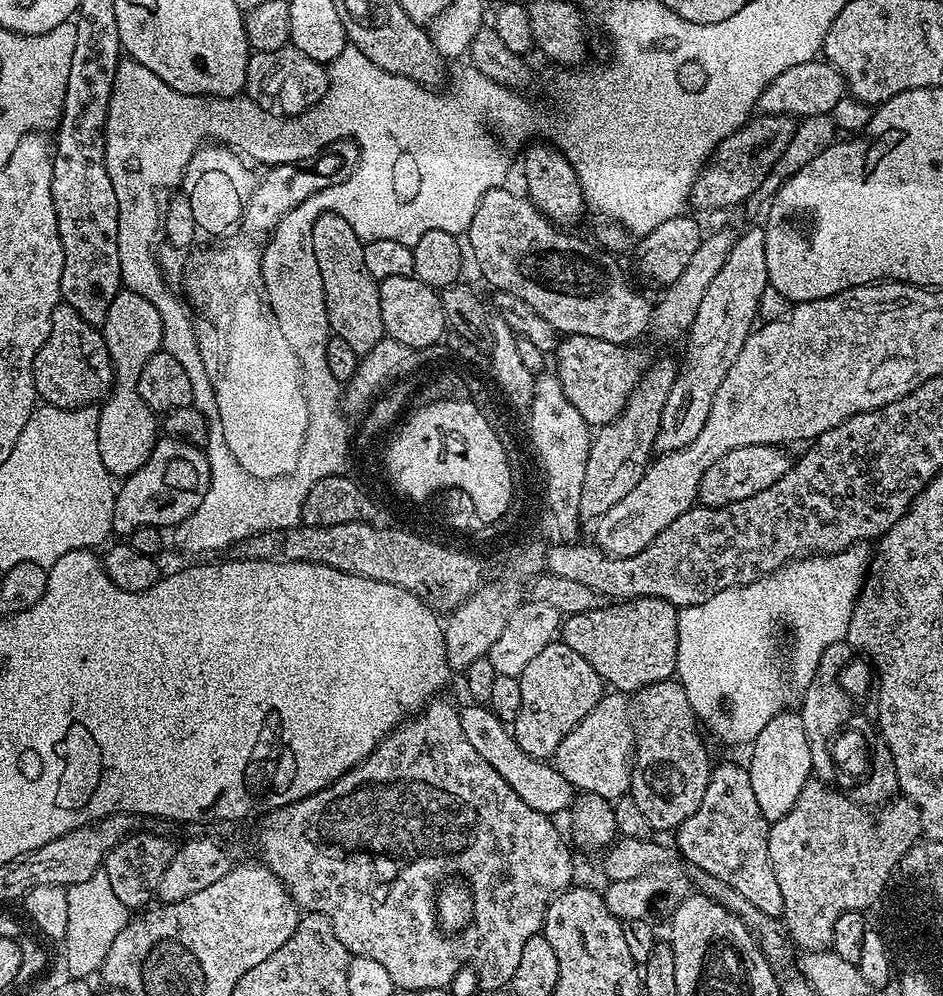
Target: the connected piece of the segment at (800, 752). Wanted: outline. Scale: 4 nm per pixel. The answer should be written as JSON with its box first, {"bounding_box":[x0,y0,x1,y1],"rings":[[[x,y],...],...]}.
{"bounding_box":[746,710,813,822],"rings":[[[785,710],[770,718],[770,722],[762,726],[762,734],[752,741],[750,751],[752,757],[746,760],[746,767],[762,814],[770,822],[790,814],[798,802],[798,794],[802,794],[802,786],[806,786],[813,775],[810,742],[806,738],[806,726],[802,726],[799,711]]]}

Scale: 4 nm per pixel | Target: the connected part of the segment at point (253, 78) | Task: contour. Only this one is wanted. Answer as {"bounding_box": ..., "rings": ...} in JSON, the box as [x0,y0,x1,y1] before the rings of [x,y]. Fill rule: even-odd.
{"bounding_box":[244,46,328,116],"rings":[[[291,46],[282,50],[252,52],[244,83],[247,99],[275,116],[300,116],[328,93],[328,69],[314,58],[306,58]]]}

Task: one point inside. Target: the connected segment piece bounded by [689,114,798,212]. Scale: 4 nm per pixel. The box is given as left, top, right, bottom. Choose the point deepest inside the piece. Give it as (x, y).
(738, 166)

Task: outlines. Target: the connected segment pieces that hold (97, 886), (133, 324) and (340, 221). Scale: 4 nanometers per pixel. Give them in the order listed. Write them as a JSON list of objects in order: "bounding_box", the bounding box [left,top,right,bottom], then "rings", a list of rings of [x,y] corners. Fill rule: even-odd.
[{"bounding_box":[62,870,130,978],"rings":[[[103,870],[86,878],[86,882],[71,885],[68,888],[66,903],[70,910],[70,922],[66,922],[62,947],[64,947],[64,960],[68,963],[67,975],[72,978],[92,978],[92,975],[95,977],[106,962],[106,954],[110,954],[110,946],[114,938],[118,938],[118,934],[122,934],[122,930],[127,926],[130,910],[122,902],[118,902],[114,890],[110,890],[110,878],[106,878]]]},{"bounding_box":[98,290,162,478],"rings":[[[122,290],[114,298],[114,302],[110,302],[110,314],[106,314],[106,322],[102,325],[102,331],[106,350],[112,359],[114,383],[112,391],[99,405],[98,454],[102,454],[102,462],[113,477],[123,478],[133,476],[147,462],[158,441],[158,434],[156,434],[158,416],[142,398],[142,394],[138,394],[138,378],[142,378],[142,370],[146,366],[146,362],[150,362],[154,353],[161,351],[162,318],[158,318],[158,310],[154,310],[154,306],[150,306],[150,302],[146,302],[146,298],[142,298],[142,294]]]},{"bounding_box":[313,212,385,354],"rings":[[[323,212],[313,226],[314,257],[325,290],[326,314],[332,336],[342,338],[350,350],[363,354],[385,339],[380,313],[380,286],[366,270],[365,241],[354,234],[350,222],[337,212]]]}]

